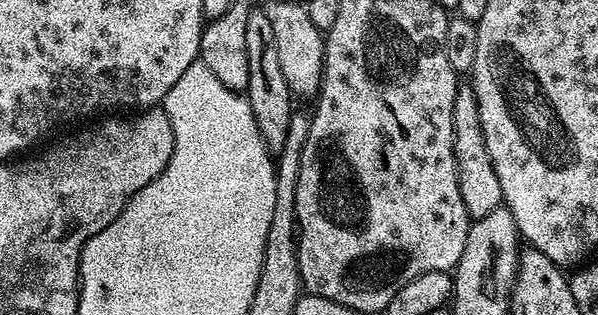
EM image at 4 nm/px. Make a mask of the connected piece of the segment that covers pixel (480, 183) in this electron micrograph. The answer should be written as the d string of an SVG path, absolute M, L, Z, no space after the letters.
M469 82L462 83L455 94L453 145L459 176L459 194L463 194L463 206L467 206L467 214L473 220L478 220L491 214L491 210L502 207L503 186L499 186L495 166L491 166L491 154L487 154L487 142L483 142L483 126L479 126L473 85Z

